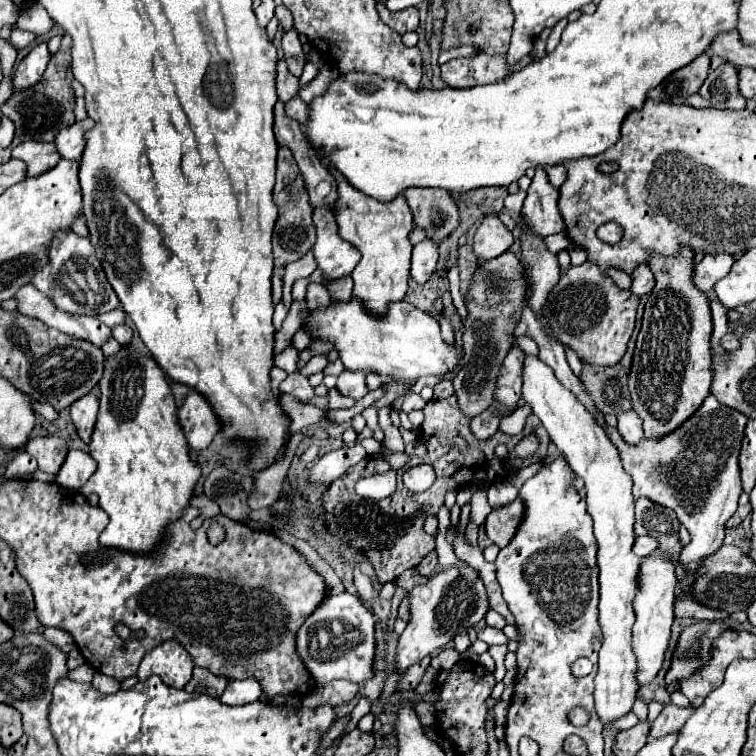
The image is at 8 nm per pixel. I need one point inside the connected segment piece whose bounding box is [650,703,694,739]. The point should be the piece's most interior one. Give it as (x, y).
(672, 718)

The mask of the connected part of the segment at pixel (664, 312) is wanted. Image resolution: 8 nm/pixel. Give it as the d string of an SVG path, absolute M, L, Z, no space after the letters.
M682 249L678 257L654 255L650 259L656 287L646 301L628 377L632 407L644 421L646 437L658 437L682 425L710 391L712 317L708 297L692 283L692 257L692 249Z

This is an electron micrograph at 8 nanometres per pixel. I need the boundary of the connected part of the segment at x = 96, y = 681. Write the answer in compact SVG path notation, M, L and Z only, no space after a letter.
M94 673L92 687L98 689L100 693L116 693L120 689L120 681L114 677L108 677L104 673Z

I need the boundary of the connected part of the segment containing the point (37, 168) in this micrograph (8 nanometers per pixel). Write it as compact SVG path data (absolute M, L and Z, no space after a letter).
M24 141L12 149L12 157L26 161L28 177L42 175L62 159L56 151L56 143L40 143L40 141Z

